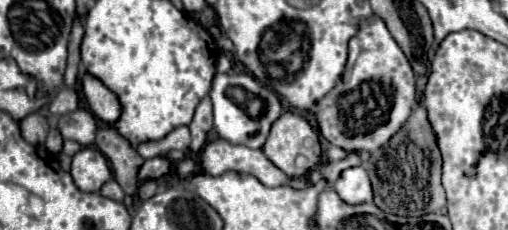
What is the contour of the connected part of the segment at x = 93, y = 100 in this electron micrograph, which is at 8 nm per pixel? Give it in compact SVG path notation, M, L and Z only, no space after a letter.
M84 73L82 91L84 91L84 97L90 105L90 111L98 119L112 125L120 117L120 103L116 99L116 95L100 79L94 79L94 75Z

